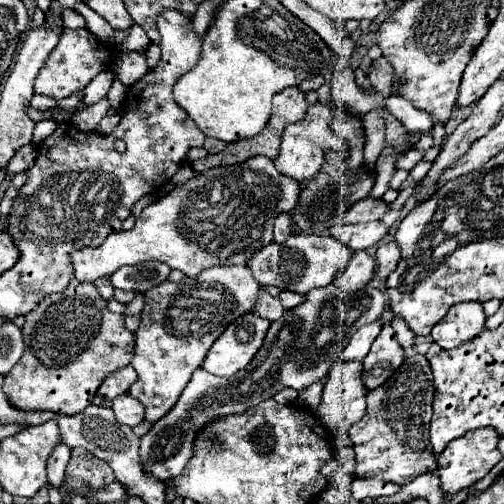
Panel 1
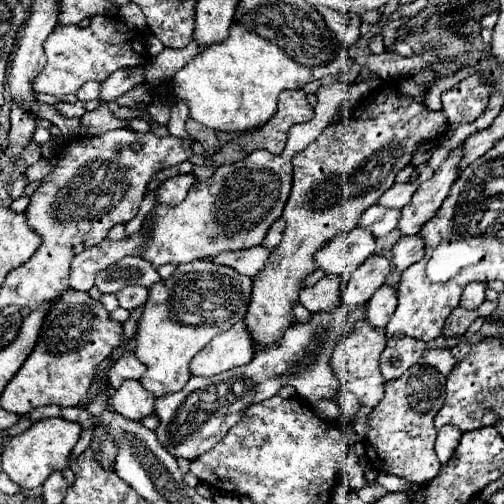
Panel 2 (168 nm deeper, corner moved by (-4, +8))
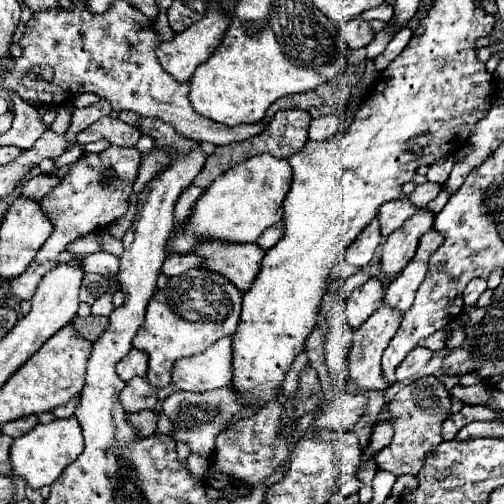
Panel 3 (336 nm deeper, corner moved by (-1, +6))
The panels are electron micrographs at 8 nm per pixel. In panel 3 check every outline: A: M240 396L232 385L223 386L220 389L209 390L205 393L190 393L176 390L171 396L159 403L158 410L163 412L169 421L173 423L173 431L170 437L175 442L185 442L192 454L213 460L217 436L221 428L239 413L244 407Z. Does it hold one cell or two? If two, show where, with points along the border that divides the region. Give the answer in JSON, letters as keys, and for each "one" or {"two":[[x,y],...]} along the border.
{"A":"one"}

